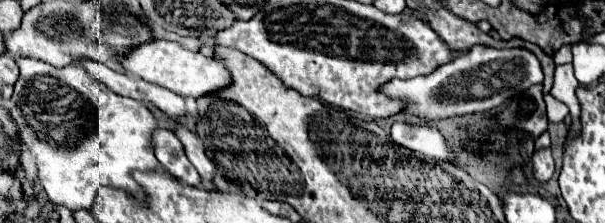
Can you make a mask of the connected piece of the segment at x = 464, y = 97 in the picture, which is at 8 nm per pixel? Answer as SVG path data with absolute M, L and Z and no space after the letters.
M473 47L467 53L461 53L455 57L455 61L445 63L443 67L437 67L431 75L419 75L413 79L393 79L391 83L383 85L383 93L391 95L393 99L405 99L407 101L407 111L409 115L417 115L419 119L447 119L447 117L457 117L457 115L467 115L467 113L481 113L495 109L503 105L507 99L511 99L519 91L527 91L527 87L541 83L543 81L543 71L537 61L537 57L525 49L491 49L491 47Z

